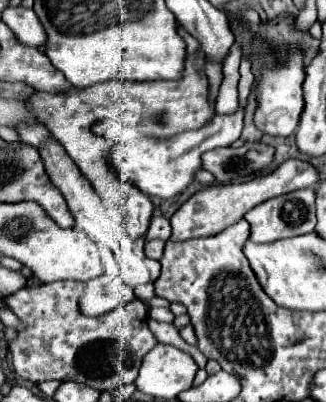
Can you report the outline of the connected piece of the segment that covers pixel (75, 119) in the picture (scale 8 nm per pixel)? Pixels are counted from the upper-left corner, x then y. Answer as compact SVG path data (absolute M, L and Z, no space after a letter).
M197 51L195 55L187 55L181 79L145 81L145 83L107 81L87 89L73 89L59 95L35 91L27 99L35 109L35 115L47 125L51 135L67 149L67 155L75 161L79 171L91 181L99 197L121 213L125 229L131 239L143 237L147 233L155 207L145 193L141 193L137 187L125 181L119 181L119 175L113 169L109 169L105 161L109 145L105 145L105 139L99 139L97 135L91 133L91 125L103 117L119 117L123 113L133 113L139 121L141 133L157 139L167 139L173 137L175 133L183 133L189 129L201 129L215 117L215 105L209 99L209 81L203 67L205 67L203 51Z

